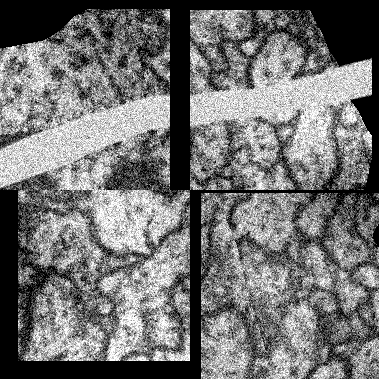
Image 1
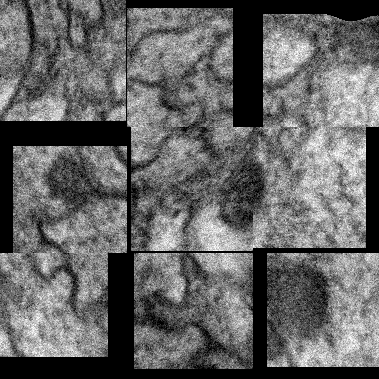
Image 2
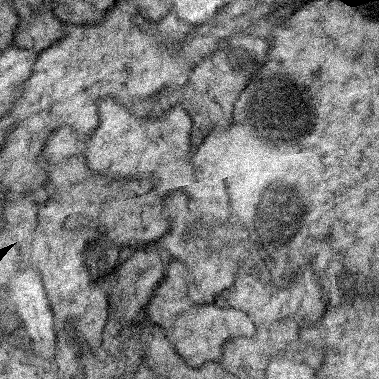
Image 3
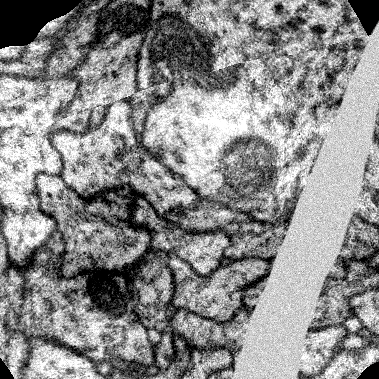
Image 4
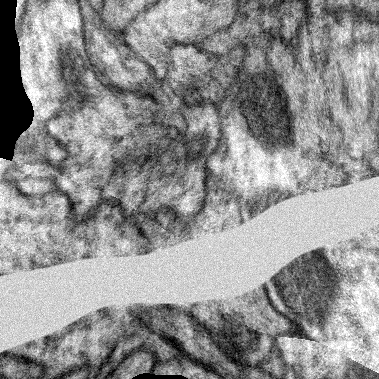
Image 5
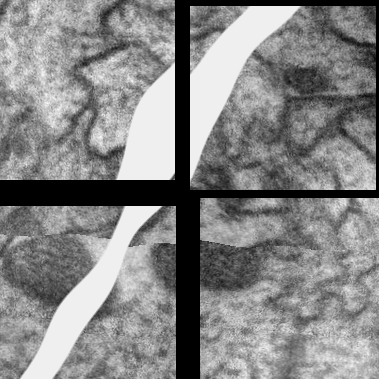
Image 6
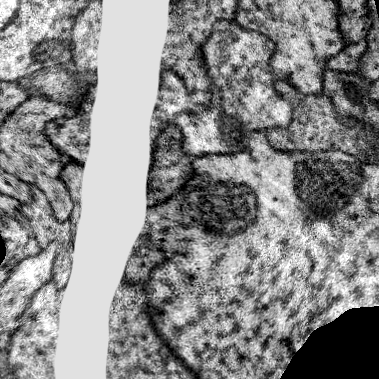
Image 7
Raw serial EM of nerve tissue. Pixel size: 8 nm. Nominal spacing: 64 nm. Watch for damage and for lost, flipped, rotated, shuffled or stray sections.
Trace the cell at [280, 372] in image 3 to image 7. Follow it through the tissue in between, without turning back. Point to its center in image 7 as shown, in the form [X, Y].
[30, 276]

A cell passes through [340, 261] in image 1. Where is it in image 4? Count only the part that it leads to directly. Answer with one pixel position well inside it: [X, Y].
[195, 378]

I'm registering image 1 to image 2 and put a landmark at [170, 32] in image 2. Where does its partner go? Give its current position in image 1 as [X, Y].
[334, 143]

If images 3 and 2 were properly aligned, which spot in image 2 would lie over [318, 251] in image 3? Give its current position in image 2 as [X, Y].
[280, 145]

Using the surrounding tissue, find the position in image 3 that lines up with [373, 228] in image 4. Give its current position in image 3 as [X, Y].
[319, 303]

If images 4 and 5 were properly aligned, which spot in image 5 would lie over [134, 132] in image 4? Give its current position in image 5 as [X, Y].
[204, 182]

